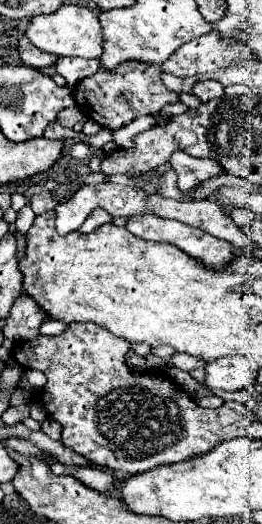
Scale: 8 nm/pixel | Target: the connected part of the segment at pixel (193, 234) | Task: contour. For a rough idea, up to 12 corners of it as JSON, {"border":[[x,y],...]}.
{"border":[[132,216],[132,234],[226,268],[234,246],[178,220]]}

